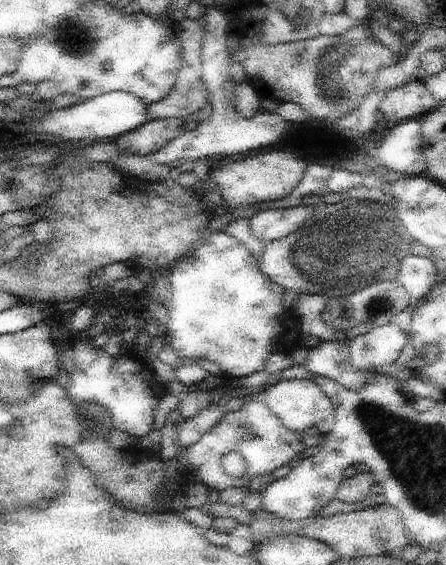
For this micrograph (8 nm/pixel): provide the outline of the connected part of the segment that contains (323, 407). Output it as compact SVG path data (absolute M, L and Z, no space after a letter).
M289 379L278 381L268 388L267 405L290 430L305 431L316 427L323 435L328 434L335 425L335 408L326 393L312 379Z

